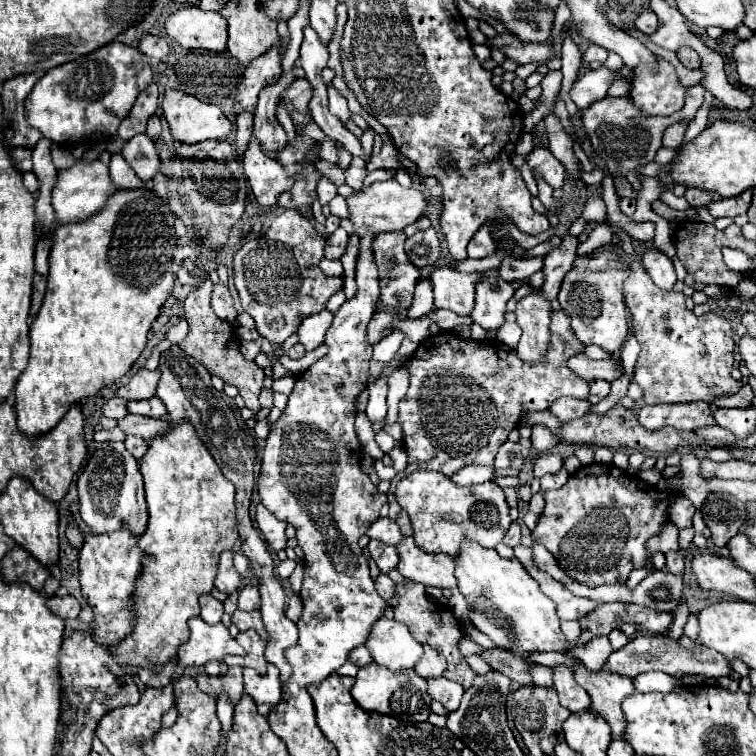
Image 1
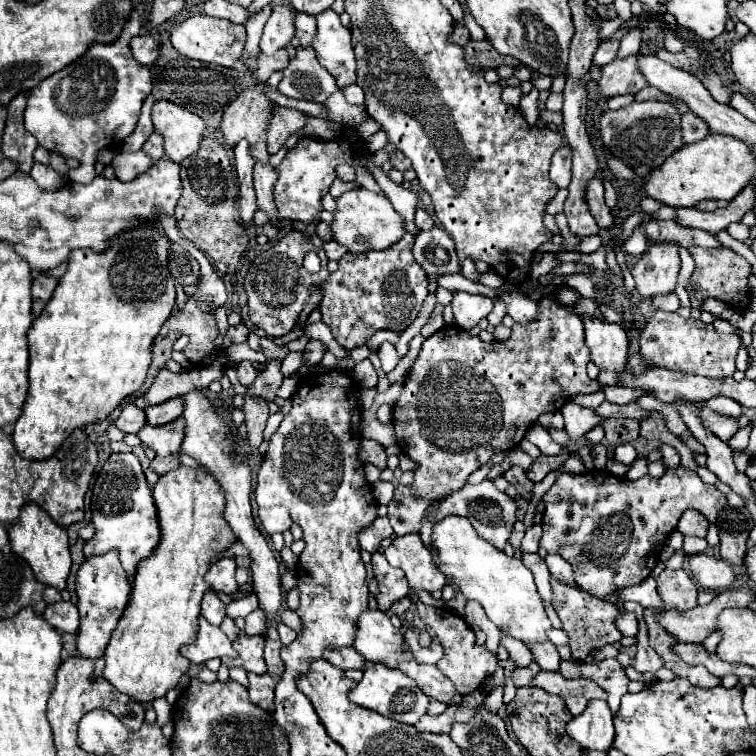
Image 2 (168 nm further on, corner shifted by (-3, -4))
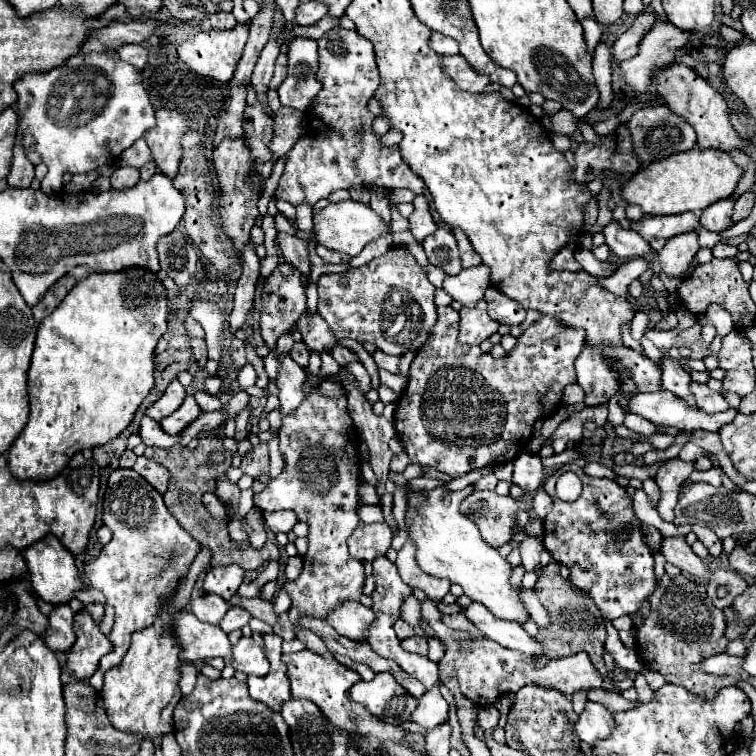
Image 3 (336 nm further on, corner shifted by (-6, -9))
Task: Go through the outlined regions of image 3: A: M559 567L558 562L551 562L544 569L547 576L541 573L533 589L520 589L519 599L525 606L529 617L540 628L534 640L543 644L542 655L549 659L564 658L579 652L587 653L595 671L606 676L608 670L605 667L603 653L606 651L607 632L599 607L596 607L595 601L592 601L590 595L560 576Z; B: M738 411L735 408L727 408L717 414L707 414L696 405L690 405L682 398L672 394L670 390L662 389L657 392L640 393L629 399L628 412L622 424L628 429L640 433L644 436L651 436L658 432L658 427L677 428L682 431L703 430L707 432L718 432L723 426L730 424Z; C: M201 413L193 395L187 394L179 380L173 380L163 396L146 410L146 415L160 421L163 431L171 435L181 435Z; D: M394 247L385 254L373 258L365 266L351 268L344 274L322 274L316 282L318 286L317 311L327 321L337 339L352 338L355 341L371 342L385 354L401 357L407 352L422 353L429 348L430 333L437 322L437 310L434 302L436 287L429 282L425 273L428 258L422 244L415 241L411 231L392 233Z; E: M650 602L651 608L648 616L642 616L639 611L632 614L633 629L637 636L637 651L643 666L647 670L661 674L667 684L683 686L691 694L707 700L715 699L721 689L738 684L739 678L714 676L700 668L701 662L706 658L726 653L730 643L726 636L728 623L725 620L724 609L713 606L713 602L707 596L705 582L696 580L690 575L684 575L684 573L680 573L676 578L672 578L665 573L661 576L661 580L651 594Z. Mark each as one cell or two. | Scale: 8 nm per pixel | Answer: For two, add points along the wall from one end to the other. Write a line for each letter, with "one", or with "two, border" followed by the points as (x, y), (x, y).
A: two, border (533, 589), (550, 619), (545, 627), (540, 628)
B: two, border (628, 412), (642, 415), (657, 427)
C: two, border (187, 394), (181, 405), (160, 421)
D: two, border (394, 246), (400, 245), (404, 247), (425, 269)
E: one

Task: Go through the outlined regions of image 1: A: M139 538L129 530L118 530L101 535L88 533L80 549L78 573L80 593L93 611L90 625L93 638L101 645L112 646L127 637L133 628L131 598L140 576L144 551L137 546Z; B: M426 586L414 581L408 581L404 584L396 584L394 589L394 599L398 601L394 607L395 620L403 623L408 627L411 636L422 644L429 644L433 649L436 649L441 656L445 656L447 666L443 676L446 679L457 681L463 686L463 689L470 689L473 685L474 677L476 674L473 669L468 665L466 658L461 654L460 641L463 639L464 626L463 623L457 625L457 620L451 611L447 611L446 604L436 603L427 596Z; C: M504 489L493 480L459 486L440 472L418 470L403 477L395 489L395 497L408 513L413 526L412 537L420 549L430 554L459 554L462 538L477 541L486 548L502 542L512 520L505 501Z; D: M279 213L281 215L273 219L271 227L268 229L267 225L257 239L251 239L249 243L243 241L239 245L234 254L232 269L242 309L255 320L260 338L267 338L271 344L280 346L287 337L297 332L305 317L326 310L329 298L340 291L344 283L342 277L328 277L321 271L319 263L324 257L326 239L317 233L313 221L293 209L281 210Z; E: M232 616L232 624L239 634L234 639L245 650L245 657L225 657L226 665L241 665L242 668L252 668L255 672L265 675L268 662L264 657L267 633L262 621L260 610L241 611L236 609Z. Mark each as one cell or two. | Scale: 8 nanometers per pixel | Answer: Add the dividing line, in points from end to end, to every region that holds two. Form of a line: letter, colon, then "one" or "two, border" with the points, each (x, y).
A: one
B: one
C: one
D: one
E: two, border (239, 632), (245, 629), (253, 629), (265, 640)

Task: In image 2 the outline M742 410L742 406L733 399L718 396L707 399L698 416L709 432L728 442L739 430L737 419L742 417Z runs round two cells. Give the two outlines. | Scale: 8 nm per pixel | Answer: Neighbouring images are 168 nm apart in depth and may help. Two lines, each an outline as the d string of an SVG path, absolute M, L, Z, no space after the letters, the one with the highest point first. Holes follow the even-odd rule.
M718 396L712 397L712 399L707 399L705 402L705 407L713 409L719 415L732 417L732 419L737 420L742 417L742 406L729 397Z
M704 406L703 409L700 409L698 416L701 424L724 442L728 442L739 430L739 421L732 419L732 417L719 415L713 409L709 409L709 407Z

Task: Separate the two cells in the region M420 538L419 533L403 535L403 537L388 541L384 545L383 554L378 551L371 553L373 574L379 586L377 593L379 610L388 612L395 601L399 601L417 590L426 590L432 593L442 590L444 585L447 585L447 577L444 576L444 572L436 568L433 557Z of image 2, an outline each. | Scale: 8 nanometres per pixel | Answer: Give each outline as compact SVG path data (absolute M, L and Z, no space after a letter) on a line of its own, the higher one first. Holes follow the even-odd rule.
M410 533L388 541L384 553L390 565L404 571L410 590L430 593L442 590L447 577L434 565L433 557L423 545L419 533Z
M378 551L371 553L371 563L379 586L377 605L379 610L388 612L395 601L399 601L413 592L410 590L404 571L390 565L382 553Z

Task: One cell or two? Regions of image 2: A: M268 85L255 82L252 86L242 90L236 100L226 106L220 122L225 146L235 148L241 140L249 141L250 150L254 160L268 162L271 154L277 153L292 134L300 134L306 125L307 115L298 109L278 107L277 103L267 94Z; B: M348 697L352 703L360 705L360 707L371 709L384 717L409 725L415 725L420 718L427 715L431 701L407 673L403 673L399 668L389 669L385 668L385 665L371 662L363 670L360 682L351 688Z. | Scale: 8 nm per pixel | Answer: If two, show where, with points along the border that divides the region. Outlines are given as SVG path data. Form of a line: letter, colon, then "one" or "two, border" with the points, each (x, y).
A: two, border (277, 106), (267, 126), (266, 149), (270, 154)
B: one

